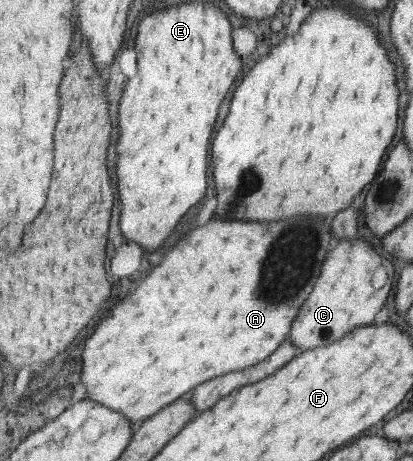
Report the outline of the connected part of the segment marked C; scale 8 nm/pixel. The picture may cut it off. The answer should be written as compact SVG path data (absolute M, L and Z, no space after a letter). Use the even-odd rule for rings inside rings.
M357 235L347 242L341 242L327 255L313 292L303 303L291 327L287 339L298 348L298 355L320 346L329 346L345 338L358 326L373 322L393 290L395 271L392 262L379 254L369 242L357 239Z

